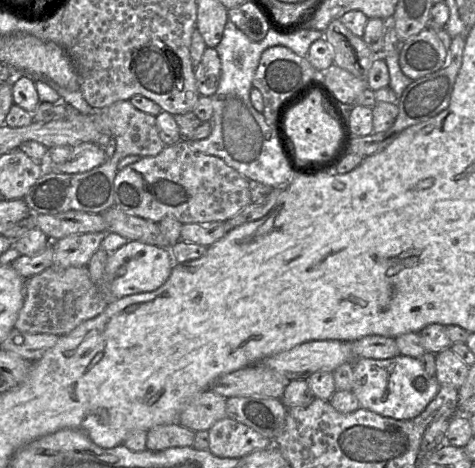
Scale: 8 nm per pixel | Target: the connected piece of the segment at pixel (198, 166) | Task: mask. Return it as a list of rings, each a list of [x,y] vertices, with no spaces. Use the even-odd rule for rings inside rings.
[[[188,141],[165,146],[156,156],[142,157],[116,173],[114,179],[114,203],[122,211],[153,222],[166,216],[182,224],[227,221],[251,204],[249,180],[228,166],[221,158],[192,150]]]

